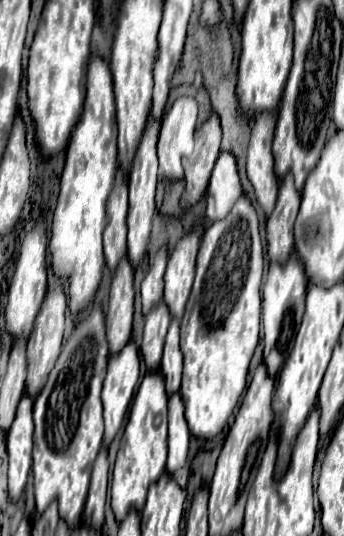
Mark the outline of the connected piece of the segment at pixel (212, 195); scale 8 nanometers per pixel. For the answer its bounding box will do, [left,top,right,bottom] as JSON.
[205,152,243,222]

